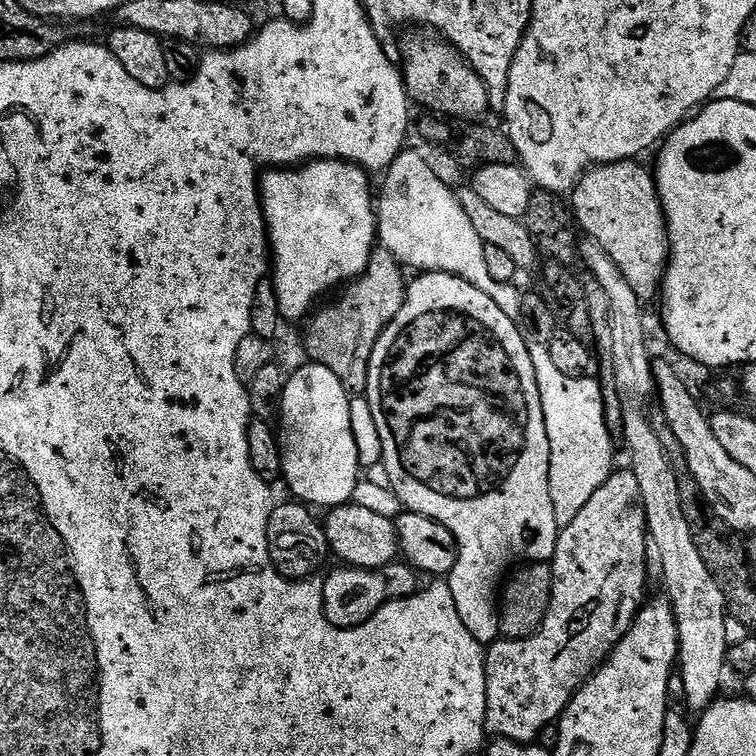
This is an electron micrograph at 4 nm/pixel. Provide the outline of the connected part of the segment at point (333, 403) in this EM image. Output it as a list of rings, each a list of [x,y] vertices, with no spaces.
[[[304,362],[304,365],[297,370],[296,373],[289,375],[284,381],[284,397],[280,403],[280,411],[278,413],[278,421],[280,420],[280,428],[278,432],[278,439],[280,441],[280,450],[284,454],[284,471],[282,473],[283,483],[288,483],[288,488],[293,492],[297,501],[303,502],[308,506],[315,506],[317,509],[331,510],[338,507],[340,504],[346,504],[351,501],[354,490],[356,489],[358,481],[362,476],[362,469],[360,466],[360,459],[358,458],[358,445],[354,443],[354,430],[350,430],[350,406],[352,405],[352,396],[342,386],[342,382],[338,382],[338,377],[330,370],[326,370],[326,366],[321,364],[313,364],[311,362]]]

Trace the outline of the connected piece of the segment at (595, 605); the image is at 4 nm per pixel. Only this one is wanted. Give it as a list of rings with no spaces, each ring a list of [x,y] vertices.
[[[631,468],[620,471],[614,470],[608,475],[606,482],[602,482],[602,486],[598,486],[598,490],[591,496],[590,502],[586,502],[586,506],[582,506],[582,510],[578,513],[578,518],[574,518],[574,522],[570,522],[570,526],[560,529],[560,536],[556,539],[556,553],[553,554],[550,561],[552,566],[552,601],[542,626],[530,638],[525,640],[500,638],[487,649],[484,658],[484,665],[486,666],[486,722],[484,727],[493,737],[502,740],[513,740],[519,744],[533,743],[547,724],[554,724],[559,721],[565,710],[567,710],[568,703],[576,697],[576,691],[607,660],[612,649],[616,647],[616,643],[628,633],[632,621],[636,619],[636,613],[640,611],[645,603],[644,587],[649,587],[650,584],[646,562],[648,538],[648,519],[646,518],[644,503],[642,502],[642,489],[638,487],[638,478],[633,474]]]

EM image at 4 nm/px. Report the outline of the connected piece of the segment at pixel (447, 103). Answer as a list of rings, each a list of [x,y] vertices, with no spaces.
[[[412,30],[404,40],[404,64],[402,75],[408,99],[413,105],[429,108],[429,113],[440,118],[453,116],[464,122],[480,122],[490,112],[488,91],[479,74],[468,65],[462,53],[443,38],[437,38],[424,30]]]

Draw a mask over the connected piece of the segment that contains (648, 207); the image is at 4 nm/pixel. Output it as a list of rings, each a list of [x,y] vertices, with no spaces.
[[[639,159],[623,160],[588,169],[570,193],[570,207],[579,231],[610,254],[610,262],[622,270],[630,290],[640,301],[649,302],[655,296],[657,299],[664,287],[669,254],[668,221],[664,218],[655,175],[640,163]]]

